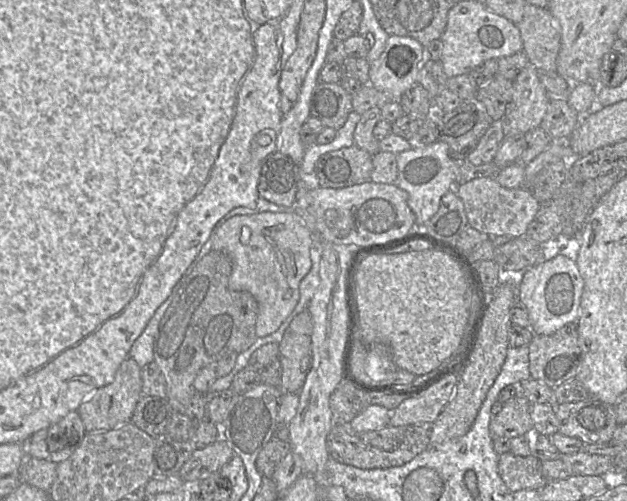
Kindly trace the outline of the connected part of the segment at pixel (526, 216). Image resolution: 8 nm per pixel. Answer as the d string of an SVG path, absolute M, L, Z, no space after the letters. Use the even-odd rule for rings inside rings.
M477 178L455 187L462 200L468 225L489 237L525 236L529 224L540 208L540 203L525 188L502 187L494 178Z

